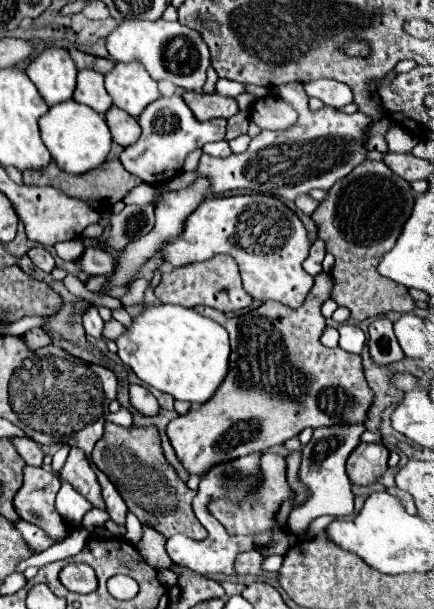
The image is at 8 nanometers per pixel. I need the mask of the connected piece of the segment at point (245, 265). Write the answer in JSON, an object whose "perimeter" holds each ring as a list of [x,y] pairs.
{"perimeter":[[[246,194],[246,196],[228,196],[228,198],[206,198],[184,222],[184,230],[176,240],[170,240],[162,246],[160,258],[174,268],[182,268],[186,264],[204,262],[214,258],[216,254],[230,254],[240,266],[240,274],[244,280],[244,290],[260,302],[276,300],[288,308],[300,308],[304,304],[308,292],[314,286],[314,278],[304,272],[302,262],[306,260],[310,250],[308,234],[300,218],[276,196],[268,194]]]}

